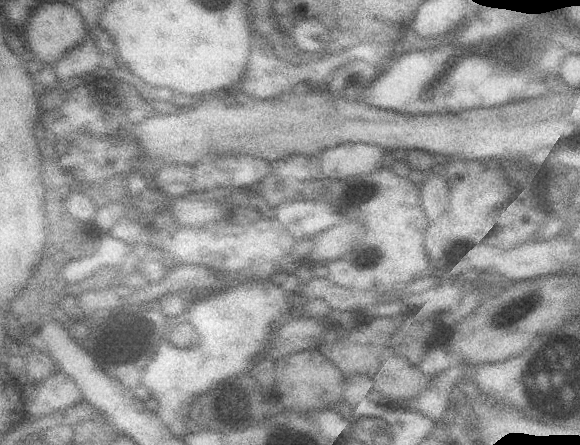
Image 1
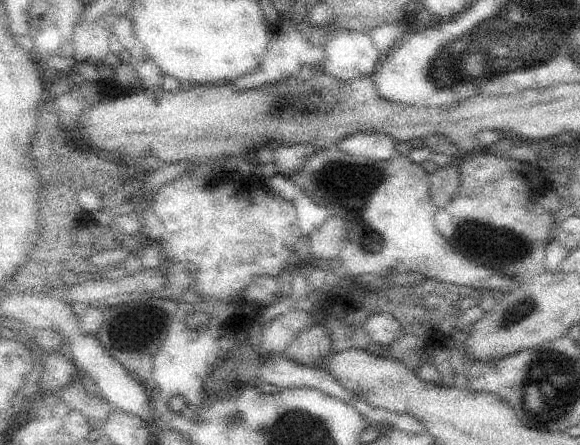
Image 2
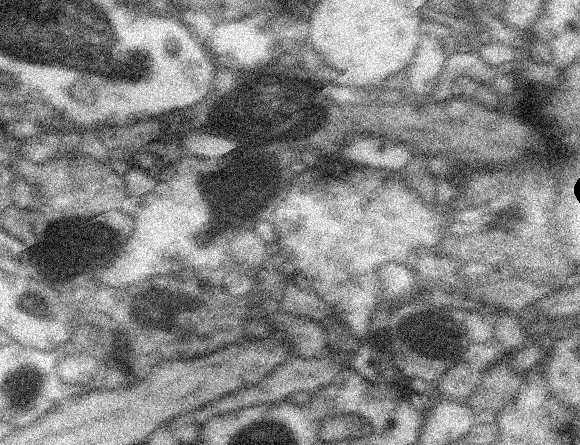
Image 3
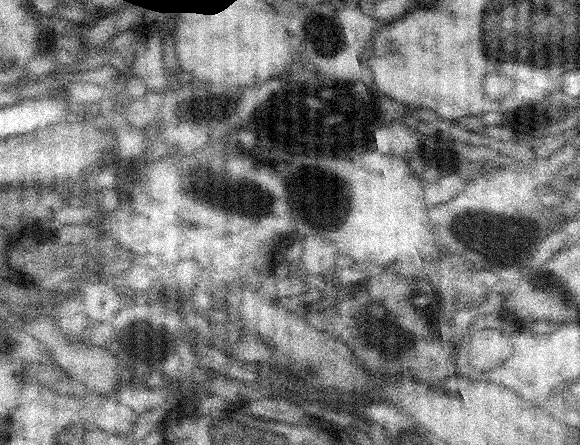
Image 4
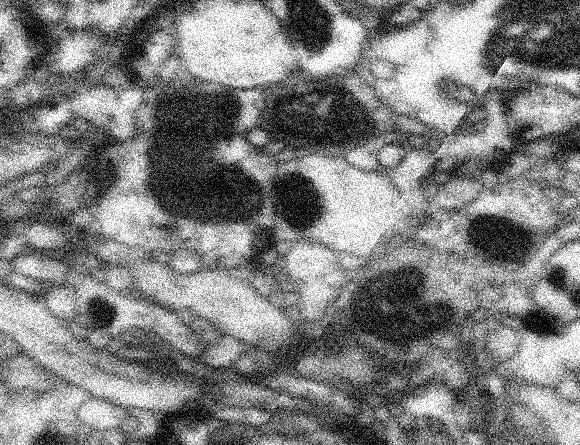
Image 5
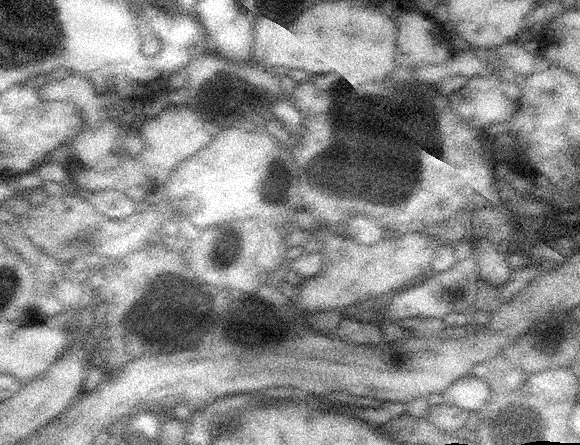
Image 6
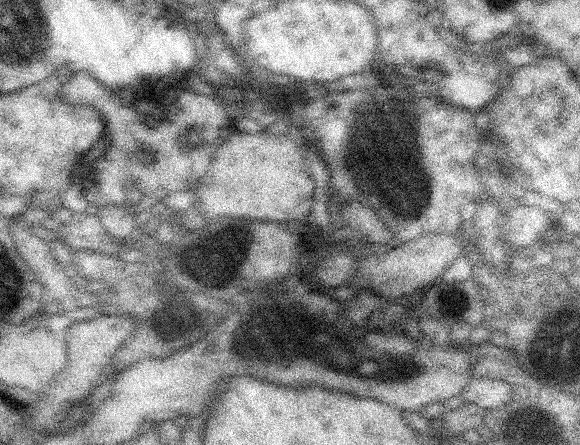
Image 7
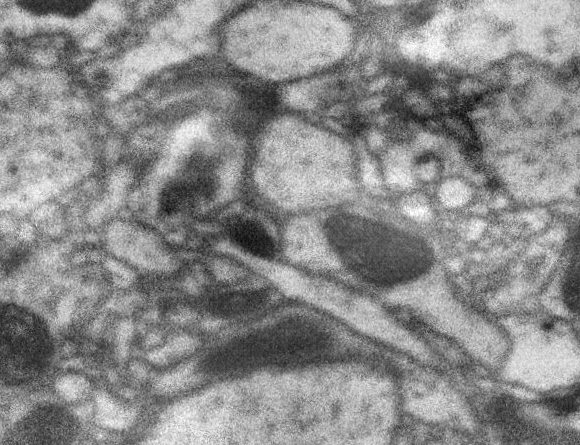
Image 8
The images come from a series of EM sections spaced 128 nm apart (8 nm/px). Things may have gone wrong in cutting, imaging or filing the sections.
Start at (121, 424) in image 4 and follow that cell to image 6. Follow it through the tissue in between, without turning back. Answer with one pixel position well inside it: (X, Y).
(468, 393)

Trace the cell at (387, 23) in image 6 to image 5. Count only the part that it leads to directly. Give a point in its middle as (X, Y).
(231, 39)

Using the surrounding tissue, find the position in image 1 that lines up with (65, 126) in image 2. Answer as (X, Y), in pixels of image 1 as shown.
(57, 139)

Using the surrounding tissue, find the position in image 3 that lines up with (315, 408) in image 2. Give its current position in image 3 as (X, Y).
(255, 413)

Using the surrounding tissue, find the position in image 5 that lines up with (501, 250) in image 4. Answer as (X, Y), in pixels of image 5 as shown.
(510, 250)

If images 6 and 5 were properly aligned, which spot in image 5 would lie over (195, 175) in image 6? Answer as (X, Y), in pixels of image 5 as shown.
(366, 193)

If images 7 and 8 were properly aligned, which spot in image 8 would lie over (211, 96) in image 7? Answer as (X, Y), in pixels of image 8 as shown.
(368, 96)

